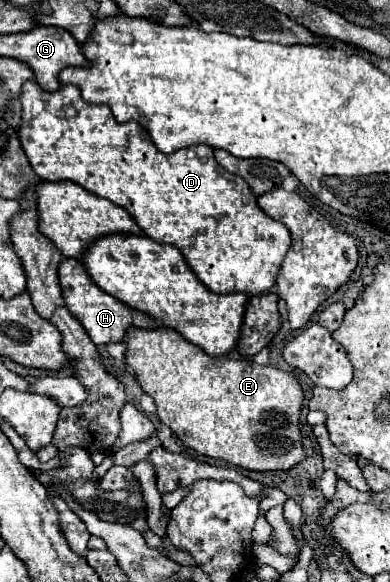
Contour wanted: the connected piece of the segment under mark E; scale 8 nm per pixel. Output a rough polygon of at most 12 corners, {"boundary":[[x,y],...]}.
{"boundary":[[129,328],[125,360],[187,448],[305,460],[289,372]]}

